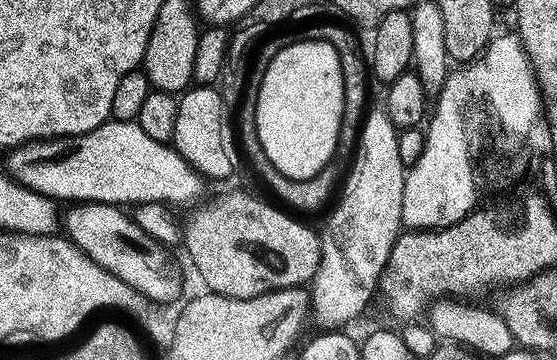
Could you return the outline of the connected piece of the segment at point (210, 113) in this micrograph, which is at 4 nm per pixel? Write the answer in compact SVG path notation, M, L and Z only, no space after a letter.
M191 86L177 97L172 147L207 181L222 180L234 168L222 137L222 111L224 105L214 86Z

